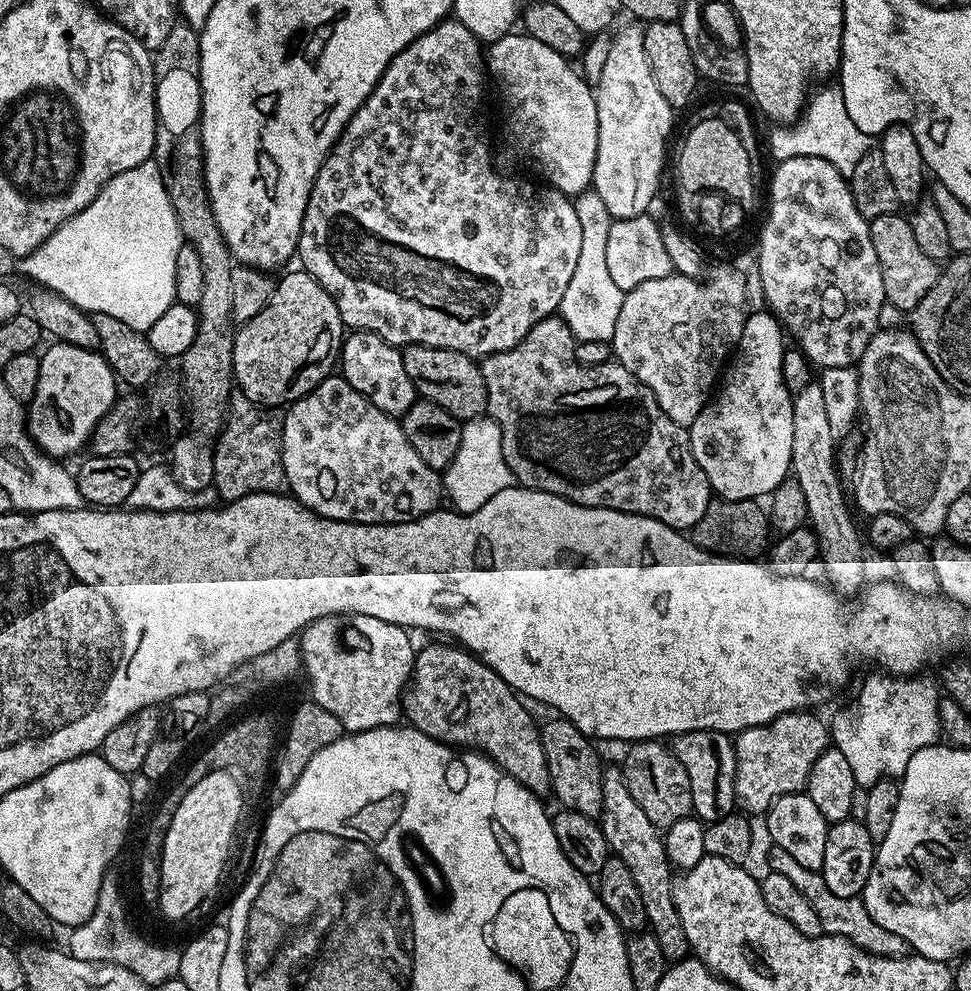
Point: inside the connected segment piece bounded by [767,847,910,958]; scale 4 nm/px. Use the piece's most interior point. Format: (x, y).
(847, 917)

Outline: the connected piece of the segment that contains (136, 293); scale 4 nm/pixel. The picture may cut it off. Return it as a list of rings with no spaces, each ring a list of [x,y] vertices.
[[[150,158],[134,166],[134,170],[122,170],[122,174],[110,178],[90,206],[58,226],[58,230],[54,230],[54,234],[50,234],[42,246],[23,257],[22,264],[36,279],[37,285],[74,302],[74,306],[83,312],[110,314],[110,318],[118,318],[118,322],[126,322],[126,326],[134,326],[134,330],[147,333],[148,328],[158,322],[158,317],[177,303],[174,261],[178,259],[181,243],[174,206],[170,206],[170,198],[166,194],[166,186],[162,186],[162,174],[158,174],[156,161]]]

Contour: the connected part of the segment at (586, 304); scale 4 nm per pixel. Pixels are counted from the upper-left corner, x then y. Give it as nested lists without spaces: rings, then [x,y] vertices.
[[[595,190],[580,193],[575,197],[574,203],[578,210],[578,222],[582,225],[582,250],[578,254],[578,267],[574,269],[574,278],[570,278],[566,294],[562,294],[558,315],[570,326],[577,341],[611,341],[625,293],[618,286],[614,286],[610,270],[606,266],[606,234],[610,234],[614,217],[610,210],[606,210],[606,202],[598,198]]]

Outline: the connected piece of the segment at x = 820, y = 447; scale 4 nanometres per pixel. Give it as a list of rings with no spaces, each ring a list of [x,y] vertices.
[[[810,382],[801,392],[795,393],[792,413],[794,450],[790,472],[804,495],[807,519],[820,539],[819,559],[822,564],[824,560],[824,568],[828,571],[827,583],[844,594],[859,593],[866,584],[866,556],[864,560],[866,540],[852,521],[853,509],[850,507],[849,497],[848,500],[844,497],[844,488],[840,485],[840,472],[836,469],[838,442],[830,430],[826,415],[824,386],[819,382]]]

